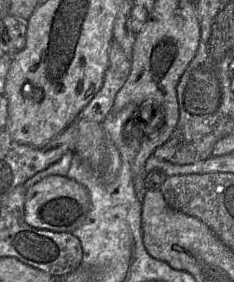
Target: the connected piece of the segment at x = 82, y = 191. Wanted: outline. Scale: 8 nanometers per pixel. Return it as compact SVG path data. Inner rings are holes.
M52 175L27 188L24 219L37 229L73 233L84 224L90 205L90 196L84 186L66 176Z

